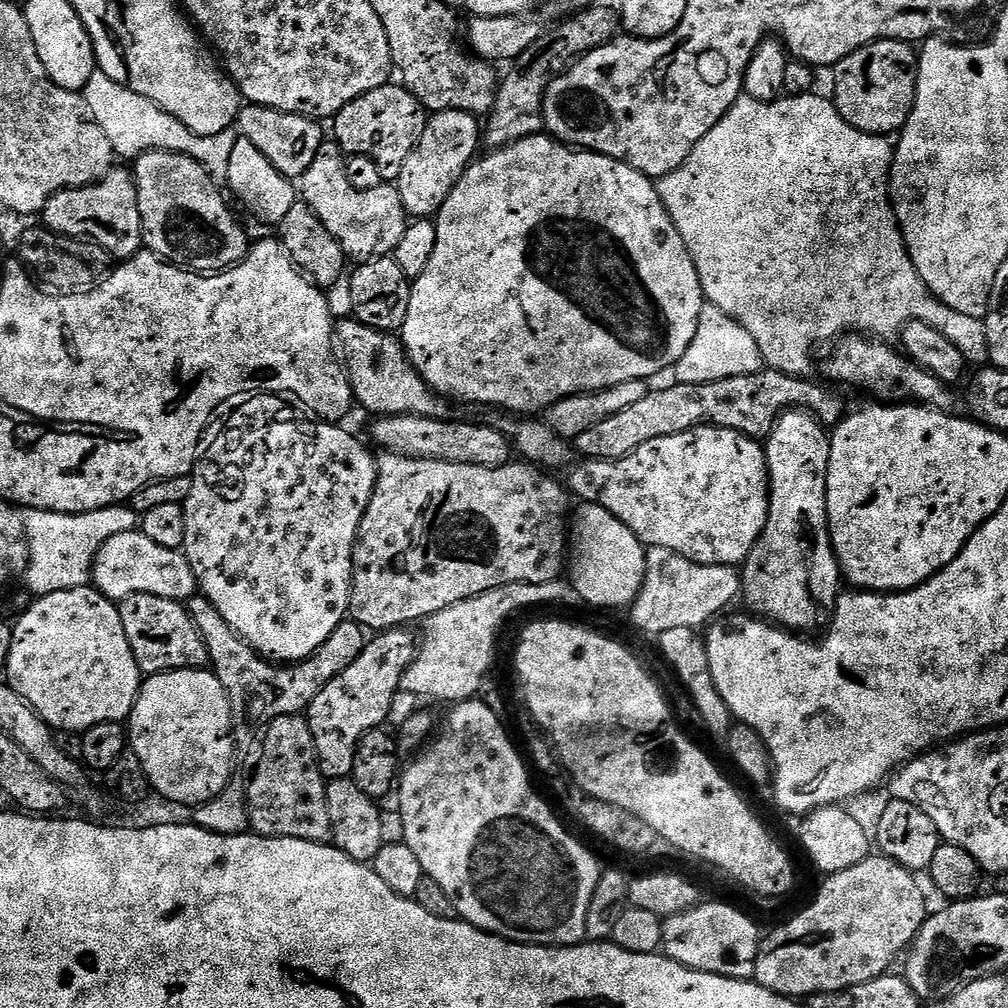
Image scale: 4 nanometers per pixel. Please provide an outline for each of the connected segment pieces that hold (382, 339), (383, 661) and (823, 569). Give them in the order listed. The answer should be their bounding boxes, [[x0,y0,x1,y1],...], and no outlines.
[[334,318,453,420],[306,627,417,780],[742,408,842,630]]

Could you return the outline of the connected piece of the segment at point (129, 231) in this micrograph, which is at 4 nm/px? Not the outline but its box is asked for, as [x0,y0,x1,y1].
[42,166,144,262]

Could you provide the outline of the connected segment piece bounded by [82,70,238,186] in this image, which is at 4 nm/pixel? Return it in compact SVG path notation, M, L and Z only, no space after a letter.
M99 70L92 75L82 95L88 103L88 111L92 113L98 126L102 126L106 138L110 138L113 153L117 157L135 158L143 152L181 152L184 156L198 161L217 184L227 185L230 153L234 151L234 142L238 139L235 127L209 136L194 134L194 130L182 126L178 118L150 102L150 98L142 98L142 94L114 82L105 72Z

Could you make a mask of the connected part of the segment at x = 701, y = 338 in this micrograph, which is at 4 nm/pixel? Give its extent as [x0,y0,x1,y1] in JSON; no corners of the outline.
[655,95,989,384]

